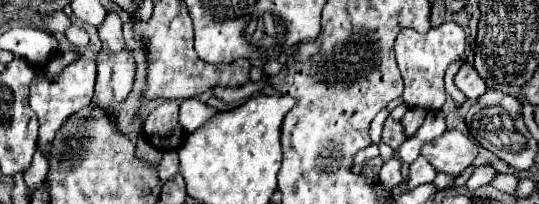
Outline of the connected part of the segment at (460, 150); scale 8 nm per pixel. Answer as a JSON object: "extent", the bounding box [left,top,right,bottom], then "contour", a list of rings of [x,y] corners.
{"extent":[422,131,478,177],"contour":[[[446,131],[432,143],[422,147],[422,157],[426,157],[436,171],[458,177],[466,167],[472,165],[478,155],[478,147],[462,131]]]}

